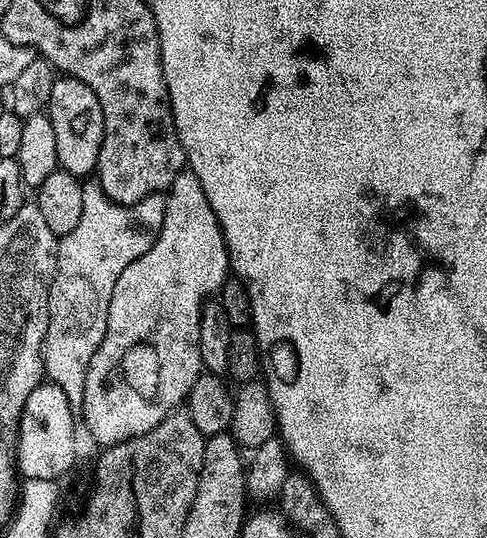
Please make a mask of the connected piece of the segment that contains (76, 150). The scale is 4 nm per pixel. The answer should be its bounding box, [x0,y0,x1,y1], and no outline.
[46,76,104,176]

